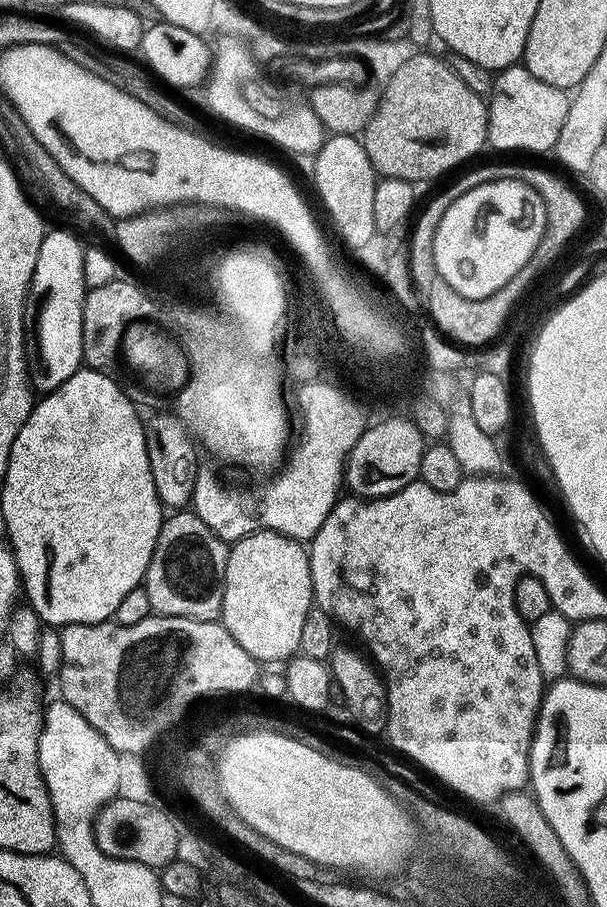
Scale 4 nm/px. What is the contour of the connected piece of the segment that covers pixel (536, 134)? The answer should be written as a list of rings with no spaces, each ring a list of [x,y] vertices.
[[[517,62],[505,68],[495,77],[495,91],[487,101],[488,105],[488,144],[500,152],[548,152],[555,149],[562,134],[562,122],[566,122],[570,96],[565,89],[546,86],[539,78],[534,78],[523,63]]]

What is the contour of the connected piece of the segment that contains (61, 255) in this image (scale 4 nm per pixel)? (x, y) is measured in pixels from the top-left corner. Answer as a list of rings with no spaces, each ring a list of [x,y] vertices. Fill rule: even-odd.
[[[45,231],[44,241],[38,250],[38,262],[34,266],[32,281],[28,287],[27,307],[40,308],[36,316],[36,325],[31,325],[30,335],[26,340],[26,355],[28,358],[28,380],[37,393],[52,392],[66,378],[70,378],[84,364],[82,348],[82,318],[83,302],[86,287],[83,280],[83,262],[86,248],[80,245],[80,240],[72,232]]]

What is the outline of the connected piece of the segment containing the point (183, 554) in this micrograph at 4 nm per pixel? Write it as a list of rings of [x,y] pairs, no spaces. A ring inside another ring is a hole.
[[[176,510],[165,519],[160,526],[160,533],[156,539],[154,546],[154,554],[148,563],[148,569],[144,575],[142,586],[146,590],[146,594],[150,594],[150,606],[153,613],[162,616],[181,616],[182,618],[194,618],[195,620],[215,620],[221,619],[220,611],[222,610],[222,598],[224,597],[224,575],[226,574],[226,562],[228,561],[229,545],[218,534],[214,534],[214,530],[210,530],[210,526],[206,526],[206,522],[202,522],[202,518],[198,518],[195,512],[191,510]]]

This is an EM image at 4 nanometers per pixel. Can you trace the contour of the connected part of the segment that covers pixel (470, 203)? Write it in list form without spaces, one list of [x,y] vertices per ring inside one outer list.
[[[499,179],[468,190],[450,204],[435,230],[432,265],[436,269],[437,277],[446,280],[464,298],[486,299],[501,290],[514,274],[518,274],[530,262],[542,241],[545,214],[543,200],[522,181]]]

